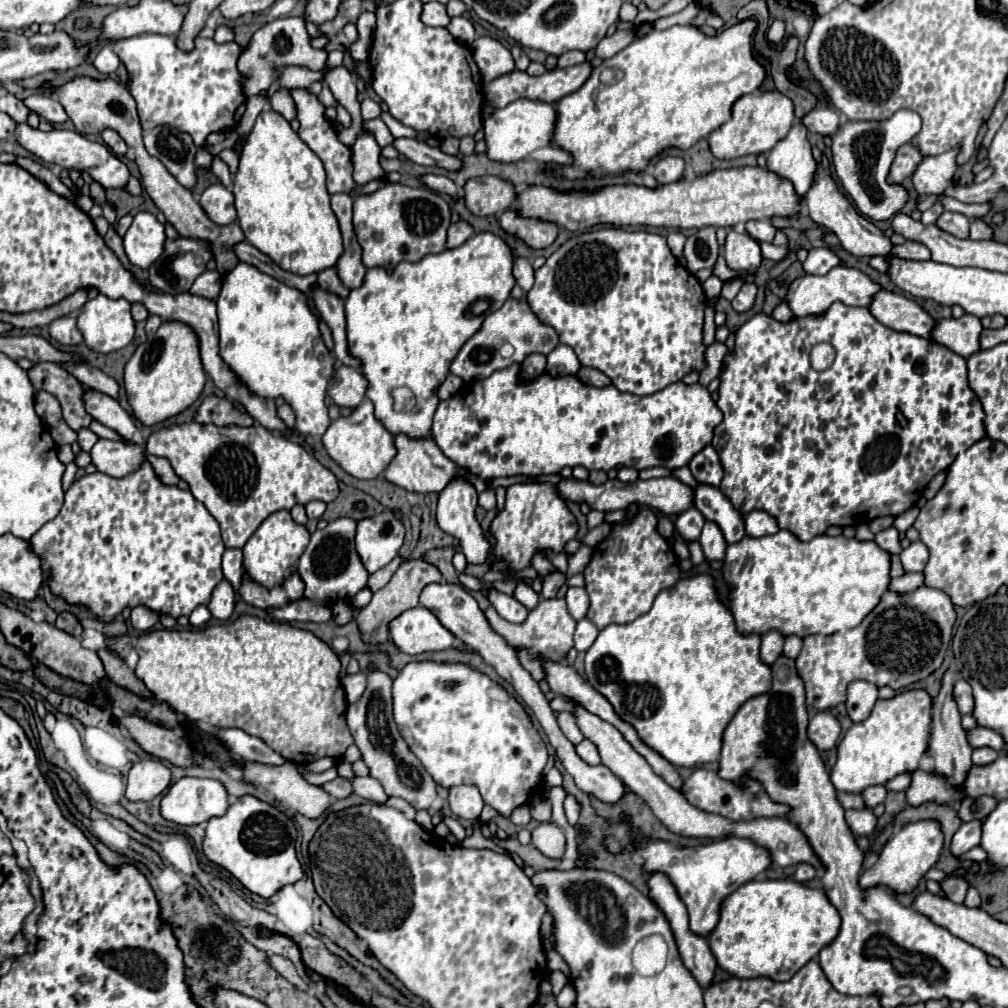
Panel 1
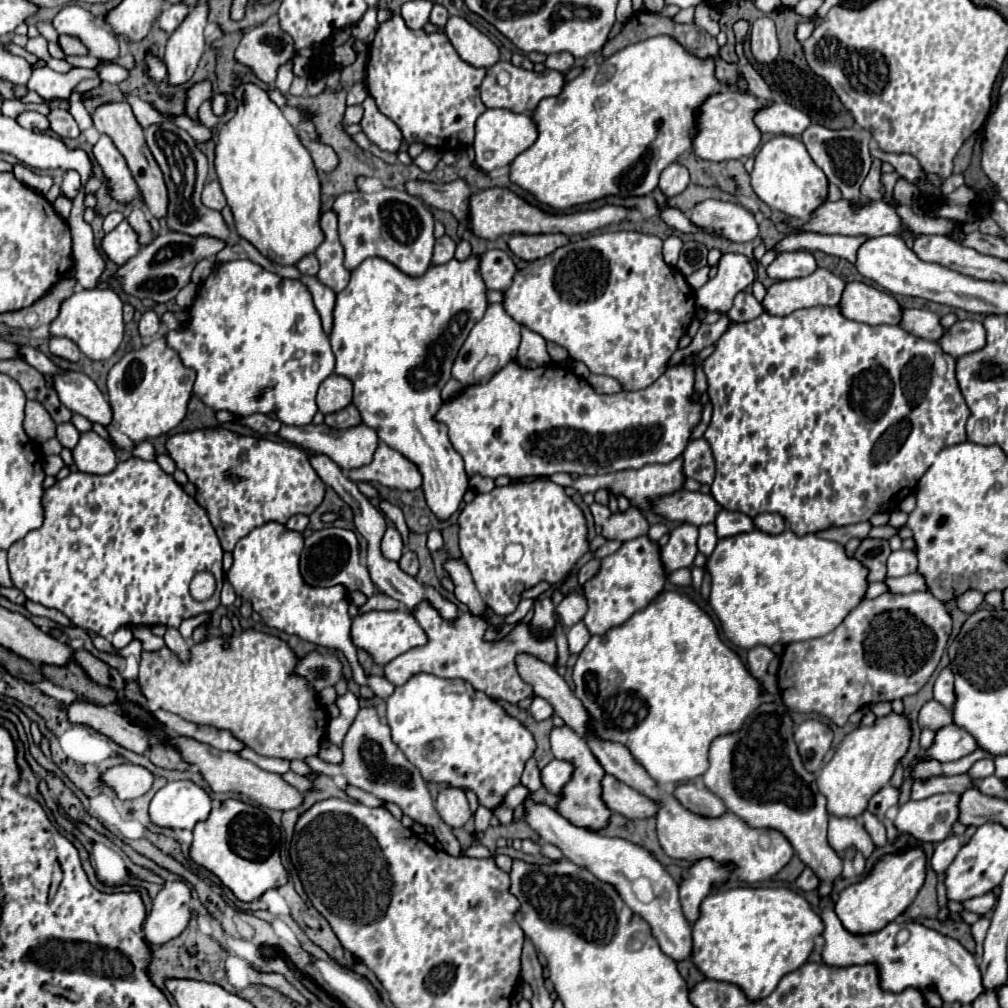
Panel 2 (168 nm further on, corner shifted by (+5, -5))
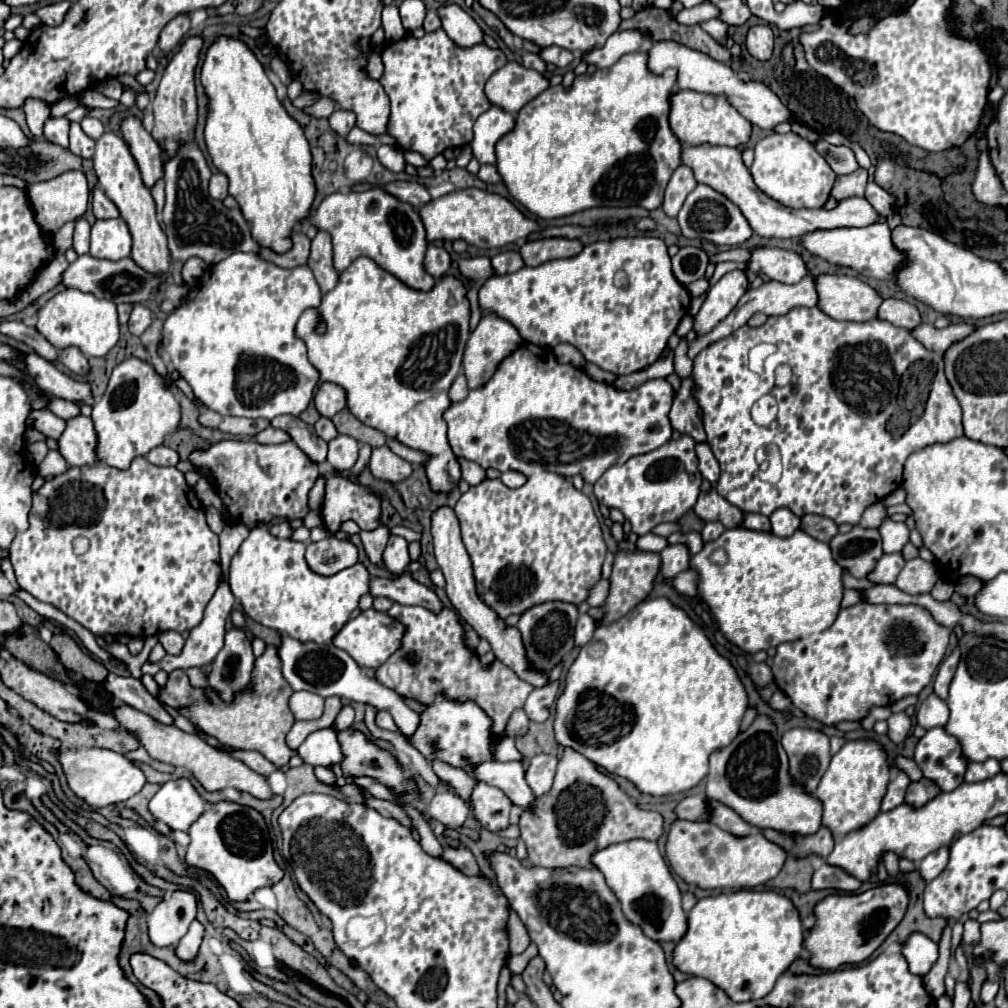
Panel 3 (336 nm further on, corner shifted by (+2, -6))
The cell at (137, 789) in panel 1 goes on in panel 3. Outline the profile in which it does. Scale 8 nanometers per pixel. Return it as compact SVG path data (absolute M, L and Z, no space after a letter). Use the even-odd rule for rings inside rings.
M61 746L59 750L55 750L55 754L63 766L69 788L75 792L77 798L85 800L89 806L103 808L109 804L123 802L135 796L145 786L143 772L119 752L105 748L89 748L85 754L81 754L81 750L73 746Z

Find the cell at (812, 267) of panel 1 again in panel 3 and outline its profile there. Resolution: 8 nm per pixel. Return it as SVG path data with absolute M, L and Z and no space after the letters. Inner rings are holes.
M755 248L749 252L749 256L751 258L747 260L745 272L765 274L777 282L797 284L807 274L807 268L797 252L779 248Z

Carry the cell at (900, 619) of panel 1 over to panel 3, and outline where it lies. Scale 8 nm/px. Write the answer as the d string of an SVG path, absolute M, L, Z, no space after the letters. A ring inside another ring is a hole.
M859 602L843 608L825 632L779 644L771 670L777 688L791 698L793 706L803 710L809 718L833 726L837 722L861 720L875 706L889 706L891 702L911 694L917 696L931 682L937 666L941 664L949 644L949 634L951 630L937 624L925 608L913 604L887 606Z

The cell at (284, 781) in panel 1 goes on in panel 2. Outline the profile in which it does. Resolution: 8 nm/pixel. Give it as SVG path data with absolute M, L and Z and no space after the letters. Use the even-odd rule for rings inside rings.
M170 739L168 745L178 749L178 753L182 755L184 761L194 763L194 765L200 767L200 773L208 781L212 791L236 791L236 793L242 793L242 795L250 797L258 805L264 805L268 809L278 809L278 811L290 811L290 809L296 809L304 803L304 795L298 793L298 789L294 789L292 785L288 785L282 779L282 775L264 771L258 765L254 765L252 761L242 759L238 753L218 751L210 745L198 743L194 739Z

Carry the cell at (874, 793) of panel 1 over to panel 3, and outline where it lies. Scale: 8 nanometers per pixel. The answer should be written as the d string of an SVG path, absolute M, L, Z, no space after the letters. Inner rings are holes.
M899 772L891 782L889 782L889 788L887 788L887 794L883 798L883 804L881 804L881 810L887 812L887 810L893 810L895 806L903 804L905 802L905 790L909 786L909 776L905 772Z

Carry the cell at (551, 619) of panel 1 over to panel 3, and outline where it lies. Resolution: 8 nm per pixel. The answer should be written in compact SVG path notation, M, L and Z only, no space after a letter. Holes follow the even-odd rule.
M393 604L387 614L405 626L401 646L375 670L375 680L395 690L397 694L417 700L421 704L433 704L437 694L445 694L449 700L475 702L491 718L493 734L501 734L513 710L521 708L533 690L529 682L521 682L517 676L509 676L509 668L503 662L493 662L491 668L483 668L477 654L465 646L463 628L453 610L443 608L441 614L433 614L421 606Z

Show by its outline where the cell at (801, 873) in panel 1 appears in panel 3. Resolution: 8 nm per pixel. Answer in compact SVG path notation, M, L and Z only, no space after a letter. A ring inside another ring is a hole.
M823 864L813 874L813 888L815 890L833 888L833 890L843 890L843 892L855 892L861 888L861 882L837 866Z

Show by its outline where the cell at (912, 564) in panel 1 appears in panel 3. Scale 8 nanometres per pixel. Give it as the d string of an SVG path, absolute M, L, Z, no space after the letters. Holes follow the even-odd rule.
M883 554L877 560L877 566L867 574L869 582L875 584L891 584L897 580L897 574L901 572L905 560L901 554Z

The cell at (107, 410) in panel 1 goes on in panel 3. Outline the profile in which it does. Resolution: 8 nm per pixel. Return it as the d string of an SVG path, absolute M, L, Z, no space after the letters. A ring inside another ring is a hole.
M21 352L21 362L23 362L23 370L35 380L35 384L57 396L57 398L65 398L65 400L83 400L87 404L93 404L93 396L91 396L91 388L87 382L77 382L71 380L69 376L61 374L51 362L43 360L41 356L37 356L35 352Z

